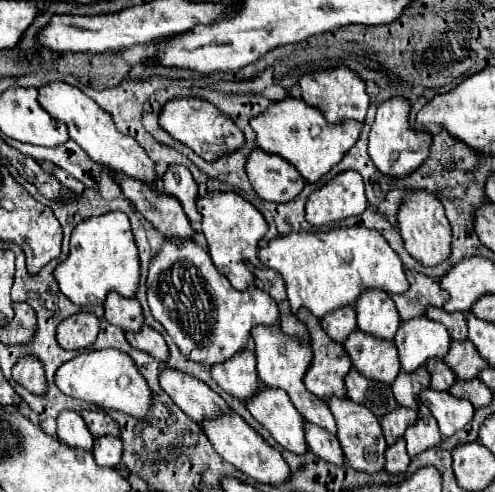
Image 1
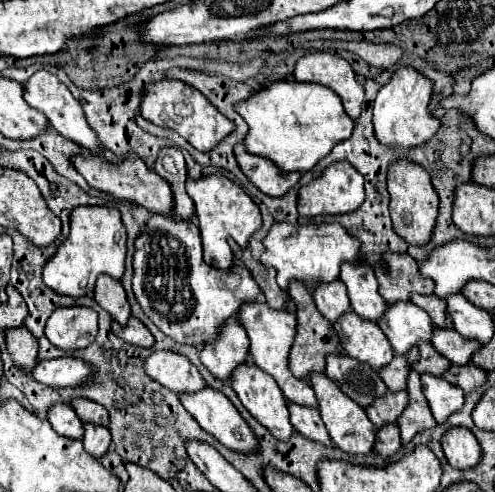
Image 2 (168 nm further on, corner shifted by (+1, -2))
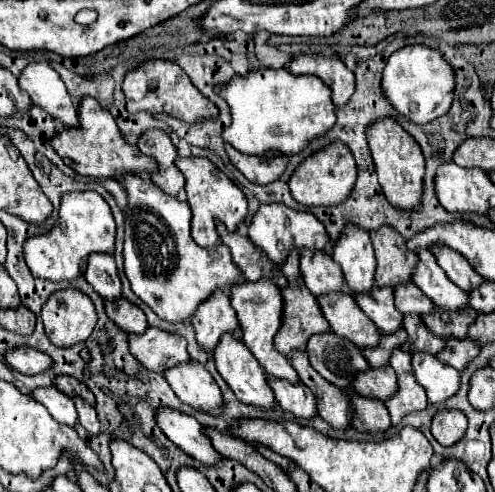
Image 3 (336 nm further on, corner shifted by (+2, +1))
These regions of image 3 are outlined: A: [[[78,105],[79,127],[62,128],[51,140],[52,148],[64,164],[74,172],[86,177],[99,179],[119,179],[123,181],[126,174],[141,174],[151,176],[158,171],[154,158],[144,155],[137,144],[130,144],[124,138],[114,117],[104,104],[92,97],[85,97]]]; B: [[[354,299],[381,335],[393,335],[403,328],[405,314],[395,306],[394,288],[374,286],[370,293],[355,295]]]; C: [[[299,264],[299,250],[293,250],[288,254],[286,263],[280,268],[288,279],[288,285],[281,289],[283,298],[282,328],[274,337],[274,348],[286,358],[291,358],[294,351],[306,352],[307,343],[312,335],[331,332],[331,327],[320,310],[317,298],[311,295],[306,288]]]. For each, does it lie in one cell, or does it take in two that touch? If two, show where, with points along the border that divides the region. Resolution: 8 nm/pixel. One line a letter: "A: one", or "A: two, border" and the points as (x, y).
A: one
B: one
C: one

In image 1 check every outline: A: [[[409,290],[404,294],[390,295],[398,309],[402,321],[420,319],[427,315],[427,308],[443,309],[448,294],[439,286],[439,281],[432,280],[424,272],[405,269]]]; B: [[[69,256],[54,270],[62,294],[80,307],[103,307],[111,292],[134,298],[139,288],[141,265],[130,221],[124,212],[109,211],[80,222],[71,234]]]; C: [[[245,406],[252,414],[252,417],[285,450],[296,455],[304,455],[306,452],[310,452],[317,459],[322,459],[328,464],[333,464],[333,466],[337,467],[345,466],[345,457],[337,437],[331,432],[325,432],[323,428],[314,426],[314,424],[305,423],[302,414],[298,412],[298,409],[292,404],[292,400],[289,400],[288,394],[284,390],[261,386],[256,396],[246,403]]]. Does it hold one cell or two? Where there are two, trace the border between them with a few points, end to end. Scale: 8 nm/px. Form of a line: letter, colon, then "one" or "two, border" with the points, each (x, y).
A: one
B: one
C: two, border (305, 423), (303, 425), (305, 443), (309, 451)

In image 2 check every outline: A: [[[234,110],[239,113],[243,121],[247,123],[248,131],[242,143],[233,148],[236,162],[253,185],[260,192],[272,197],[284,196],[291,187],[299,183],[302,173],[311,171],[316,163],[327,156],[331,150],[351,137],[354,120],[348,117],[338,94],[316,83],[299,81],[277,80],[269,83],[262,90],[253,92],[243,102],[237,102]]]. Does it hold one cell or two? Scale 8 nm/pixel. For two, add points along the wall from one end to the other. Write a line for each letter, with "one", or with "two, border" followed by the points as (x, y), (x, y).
A: two, border (241, 143), (249, 153), (266, 157), (283, 171), (294, 170), (301, 173)

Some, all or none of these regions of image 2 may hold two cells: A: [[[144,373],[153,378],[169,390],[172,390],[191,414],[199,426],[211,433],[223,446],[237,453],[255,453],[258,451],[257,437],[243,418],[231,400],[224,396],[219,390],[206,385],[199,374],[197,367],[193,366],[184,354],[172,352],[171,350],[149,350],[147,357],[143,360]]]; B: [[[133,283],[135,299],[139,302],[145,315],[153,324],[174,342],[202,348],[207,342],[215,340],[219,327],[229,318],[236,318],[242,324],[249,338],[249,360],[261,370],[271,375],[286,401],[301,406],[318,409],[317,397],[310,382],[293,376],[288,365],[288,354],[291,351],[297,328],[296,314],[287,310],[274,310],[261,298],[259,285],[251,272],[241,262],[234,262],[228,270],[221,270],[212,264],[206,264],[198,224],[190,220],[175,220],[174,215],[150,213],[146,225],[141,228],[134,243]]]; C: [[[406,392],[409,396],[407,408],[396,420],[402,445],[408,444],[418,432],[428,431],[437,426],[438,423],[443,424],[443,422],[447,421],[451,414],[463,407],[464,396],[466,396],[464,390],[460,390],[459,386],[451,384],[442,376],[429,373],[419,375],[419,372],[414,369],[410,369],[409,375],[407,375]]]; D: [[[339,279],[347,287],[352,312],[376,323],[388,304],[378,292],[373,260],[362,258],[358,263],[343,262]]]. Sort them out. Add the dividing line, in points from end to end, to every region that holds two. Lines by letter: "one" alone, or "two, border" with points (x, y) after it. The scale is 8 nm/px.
A: two, border (206, 385), (201, 389), (181, 392), (178, 395)
B: two, border (260, 299), (244, 302), (238, 308), (236, 317)
C: two, border (420, 375), (419, 381), (422, 393), (426, 397), (432, 416), (438, 422)
D: one

